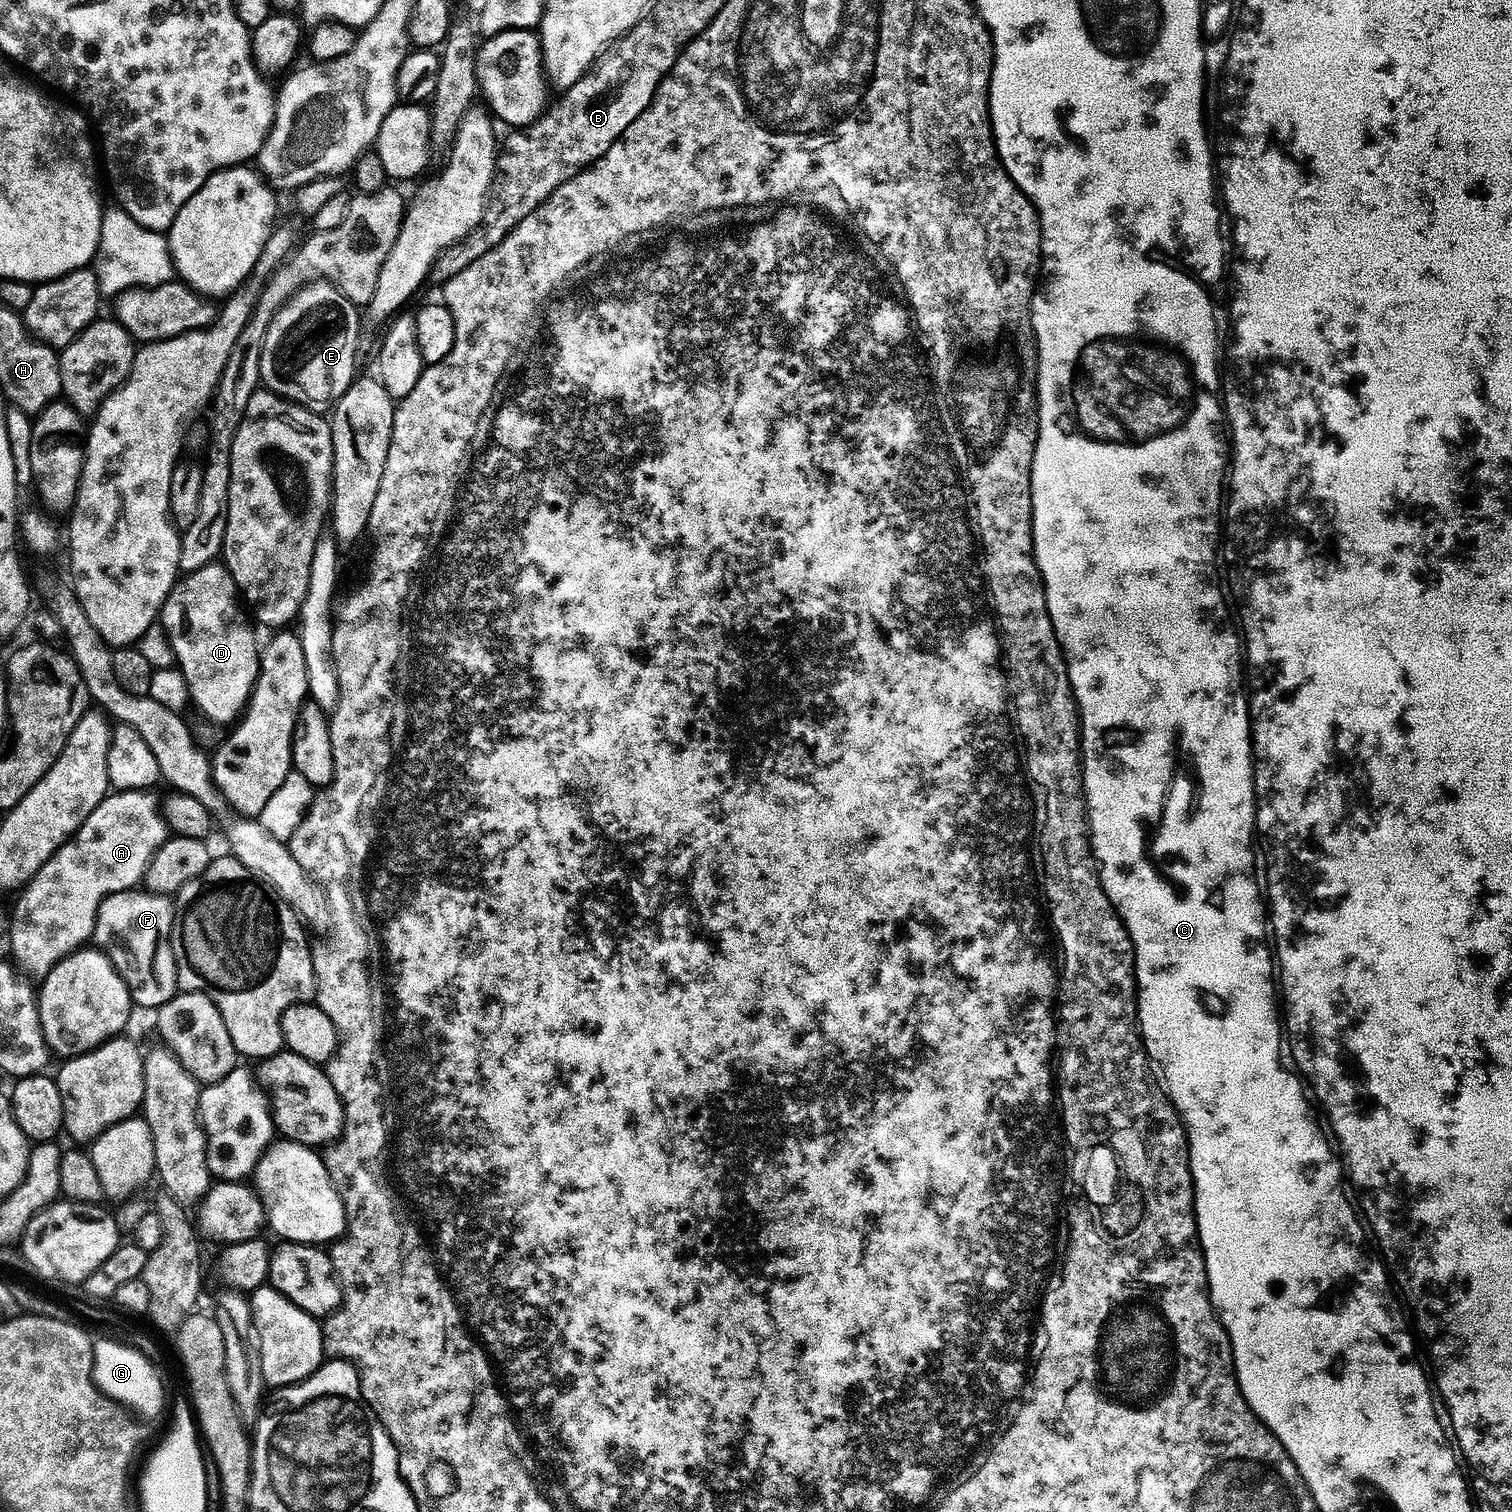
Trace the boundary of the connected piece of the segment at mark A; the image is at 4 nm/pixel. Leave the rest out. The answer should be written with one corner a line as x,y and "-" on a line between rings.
152,790
113,791
105,796
80,829
23,885
12,912
8,940
12,943
11,959
25,973
42,978
62,957
87,945
105,898
143,881
154,854
170,835
156,794

